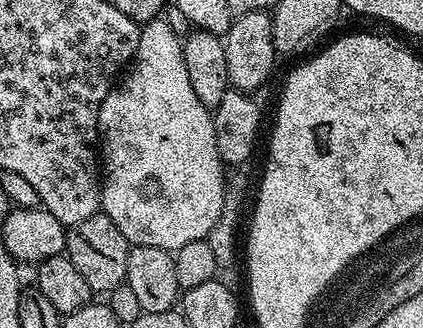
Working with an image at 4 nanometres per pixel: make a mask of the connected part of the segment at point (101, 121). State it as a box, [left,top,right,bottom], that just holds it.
[97,19,227,251]

